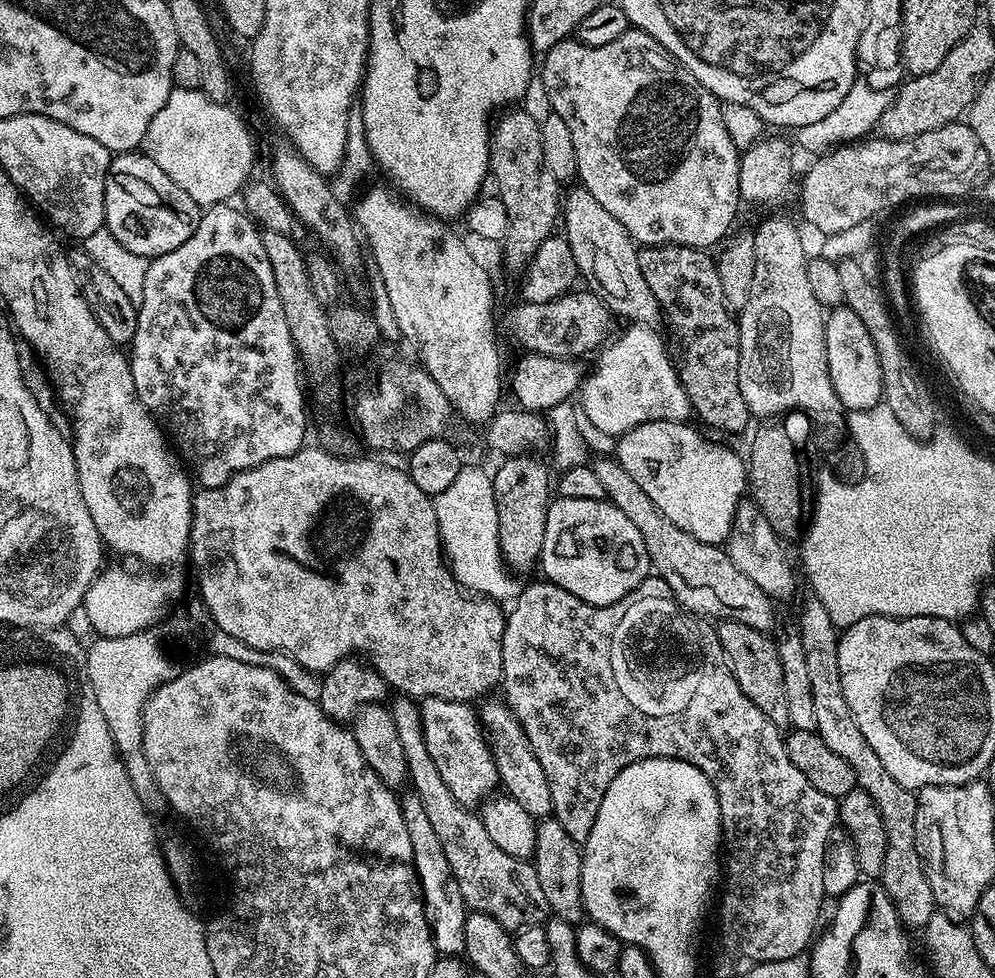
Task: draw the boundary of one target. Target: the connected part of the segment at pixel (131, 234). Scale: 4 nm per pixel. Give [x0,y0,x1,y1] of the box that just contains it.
[104,150,201,258]

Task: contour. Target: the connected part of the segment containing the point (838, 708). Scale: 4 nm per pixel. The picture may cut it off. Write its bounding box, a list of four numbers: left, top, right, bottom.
[798,594,938,930]

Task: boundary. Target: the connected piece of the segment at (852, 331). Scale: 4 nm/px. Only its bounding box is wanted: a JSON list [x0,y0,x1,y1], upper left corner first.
[824,306,884,412]

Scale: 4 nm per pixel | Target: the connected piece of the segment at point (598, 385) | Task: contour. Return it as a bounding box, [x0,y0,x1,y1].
[578,324,693,438]

